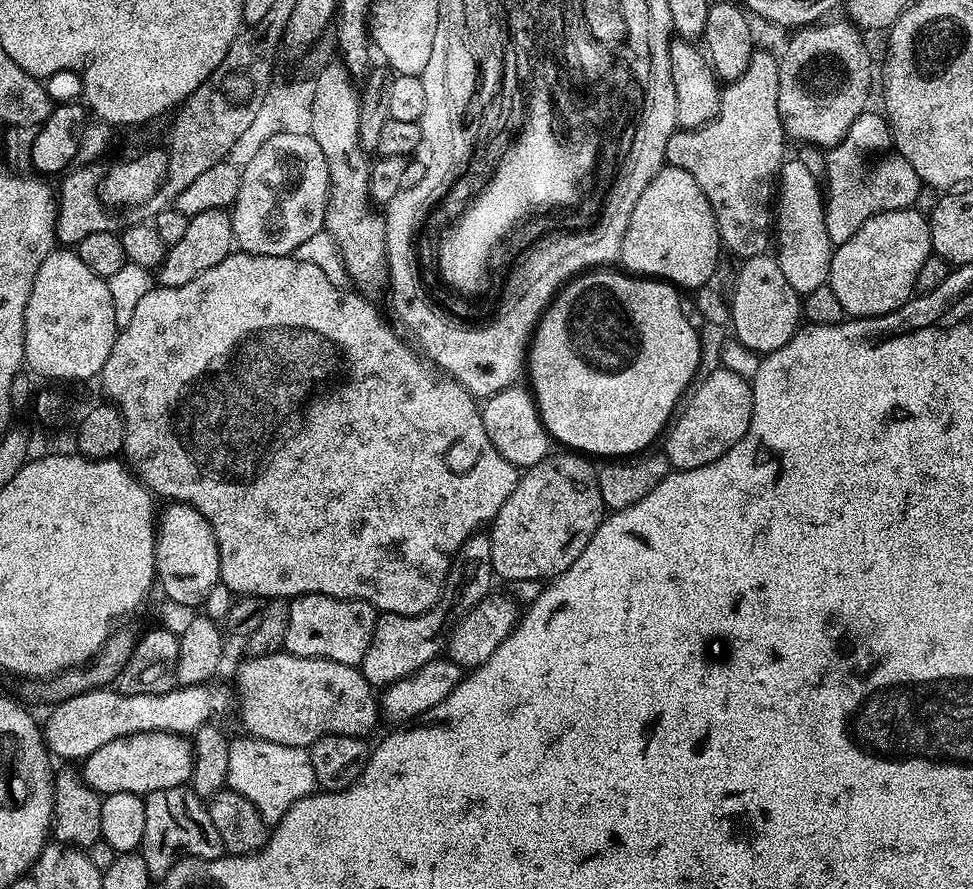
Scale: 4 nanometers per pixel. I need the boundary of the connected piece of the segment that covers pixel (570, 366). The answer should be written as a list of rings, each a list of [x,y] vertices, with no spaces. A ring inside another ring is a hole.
[[[589,270],[569,280],[553,296],[551,304],[544,311],[539,324],[536,326],[536,331],[532,334],[526,361],[526,372],[529,377],[532,375],[530,391],[536,401],[536,409],[540,412],[540,421],[544,423],[544,429],[548,431],[549,437],[553,441],[561,440],[568,447],[565,449],[575,450],[580,454],[593,452],[596,456],[608,456],[604,458],[628,458],[633,454],[643,453],[647,449],[644,447],[654,443],[656,435],[660,431],[661,435],[669,427],[682,397],[689,391],[693,381],[697,379],[700,370],[700,334],[697,325],[695,323],[692,325],[684,317],[684,308],[680,305],[679,294],[681,295],[681,293],[671,283],[659,278],[641,278],[636,274],[612,271],[616,270]]]

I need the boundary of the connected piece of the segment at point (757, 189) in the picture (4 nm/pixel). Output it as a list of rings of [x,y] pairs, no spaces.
[[[760,50],[753,51],[752,57],[750,58],[750,62],[746,66],[746,70],[742,75],[737,77],[736,80],[725,83],[723,85],[721,94],[720,94],[720,109],[718,110],[718,114],[710,121],[706,122],[705,124],[701,125],[700,128],[685,128],[683,130],[676,130],[673,131],[671,138],[665,140],[664,142],[664,158],[665,161],[671,167],[677,168],[678,170],[686,170],[686,174],[690,174],[694,178],[694,182],[698,182],[698,186],[702,186],[702,194],[706,194],[706,202],[710,202],[710,210],[714,210],[714,218],[716,219],[716,229],[718,230],[718,234],[720,235],[720,242],[721,245],[725,249],[728,248],[730,251],[733,252],[734,255],[740,256],[739,258],[747,258],[750,256],[763,256],[765,253],[769,251],[768,248],[768,230],[770,234],[770,229],[773,227],[774,224],[774,197],[777,195],[777,176],[780,174],[780,168],[783,166],[784,162],[786,161],[786,154],[784,154],[784,140],[786,141],[786,133],[784,131],[784,123],[782,122],[782,118],[778,114],[778,74],[780,73],[780,62],[779,59],[775,55],[771,56],[768,52],[760,52]]]

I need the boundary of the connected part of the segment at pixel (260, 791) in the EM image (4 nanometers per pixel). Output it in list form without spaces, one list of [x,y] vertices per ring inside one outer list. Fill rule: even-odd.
[[[248,736],[231,741],[226,778],[227,787],[249,800],[269,826],[279,824],[296,802],[313,795],[318,788],[308,748],[278,746],[278,742],[266,742]]]

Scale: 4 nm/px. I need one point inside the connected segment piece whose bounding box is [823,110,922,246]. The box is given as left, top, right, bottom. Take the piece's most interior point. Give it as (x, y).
(855, 193)

